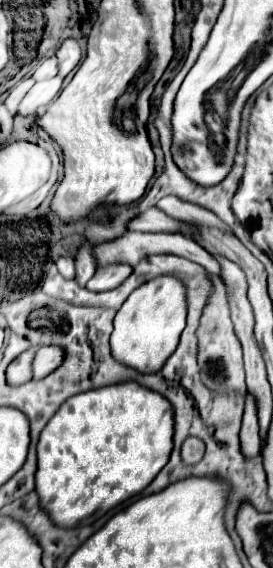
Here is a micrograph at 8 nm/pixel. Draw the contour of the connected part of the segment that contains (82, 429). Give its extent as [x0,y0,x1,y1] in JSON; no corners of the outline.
[36,384,172,528]

